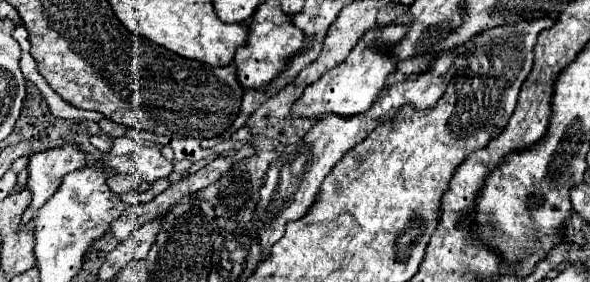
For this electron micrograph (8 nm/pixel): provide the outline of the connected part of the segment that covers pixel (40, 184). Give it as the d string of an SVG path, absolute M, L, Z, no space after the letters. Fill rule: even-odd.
M73 145L49 149L49 151L37 153L29 159L27 189L31 191L33 201L23 215L23 225L27 225L27 221L35 219L41 205L45 205L45 201L49 201L49 197L53 197L53 193L61 185L61 177L65 177L65 173L71 173L71 169L81 169L81 165L85 165L83 151Z

